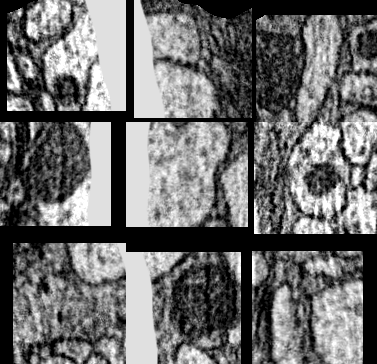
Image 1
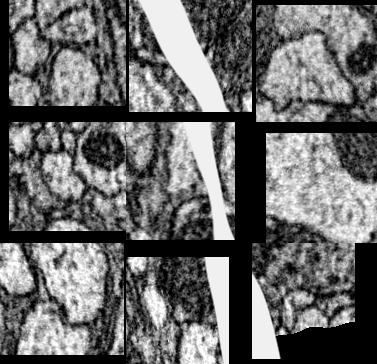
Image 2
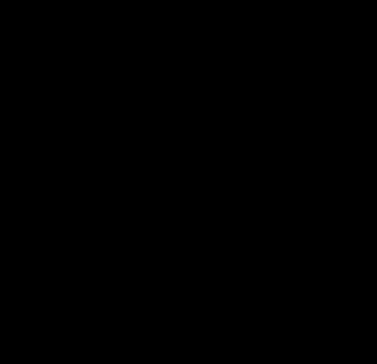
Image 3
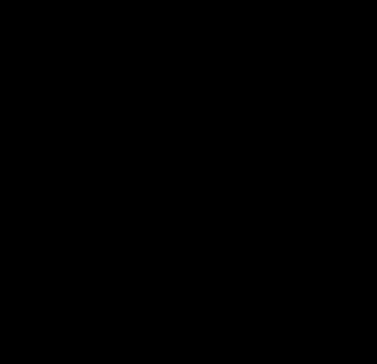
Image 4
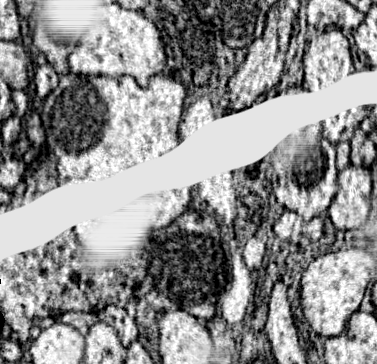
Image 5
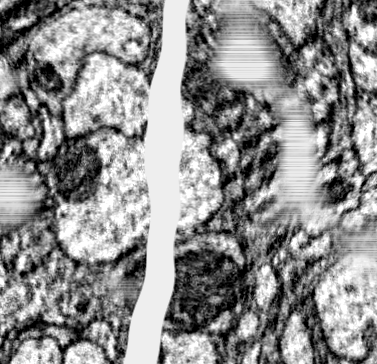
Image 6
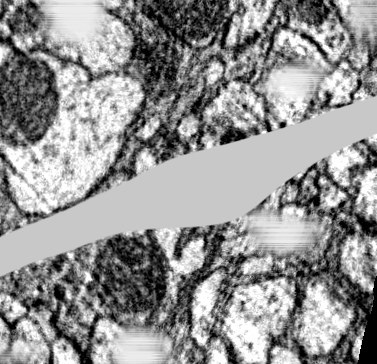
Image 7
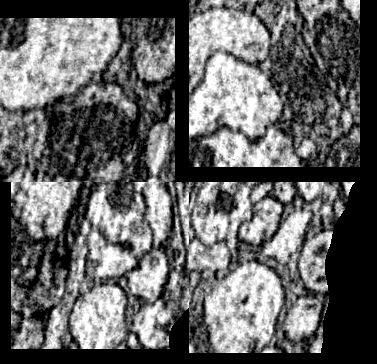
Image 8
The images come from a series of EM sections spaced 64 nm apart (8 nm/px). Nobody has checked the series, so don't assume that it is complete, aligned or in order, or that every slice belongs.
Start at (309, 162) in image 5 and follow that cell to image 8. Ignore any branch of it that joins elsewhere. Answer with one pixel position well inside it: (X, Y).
(224, 203)

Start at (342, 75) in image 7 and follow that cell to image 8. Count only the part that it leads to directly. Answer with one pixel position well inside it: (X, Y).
(148, 281)

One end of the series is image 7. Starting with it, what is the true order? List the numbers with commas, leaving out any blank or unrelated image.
7, 1, 5, 2, 6, 8

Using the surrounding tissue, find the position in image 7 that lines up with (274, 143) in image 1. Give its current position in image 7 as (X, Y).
(187, 100)

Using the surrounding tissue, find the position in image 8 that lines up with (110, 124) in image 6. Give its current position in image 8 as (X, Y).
(232, 121)

